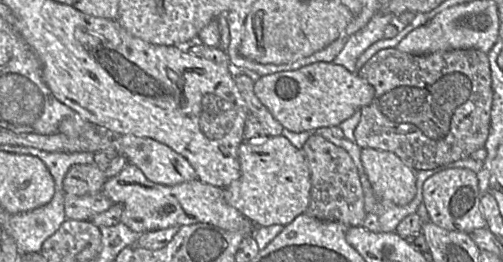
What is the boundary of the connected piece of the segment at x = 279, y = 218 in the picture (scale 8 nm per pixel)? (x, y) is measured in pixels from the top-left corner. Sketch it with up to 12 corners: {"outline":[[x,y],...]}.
{"outline":[[283,135],[243,141],[224,197],[255,227],[306,211],[302,149]]}

